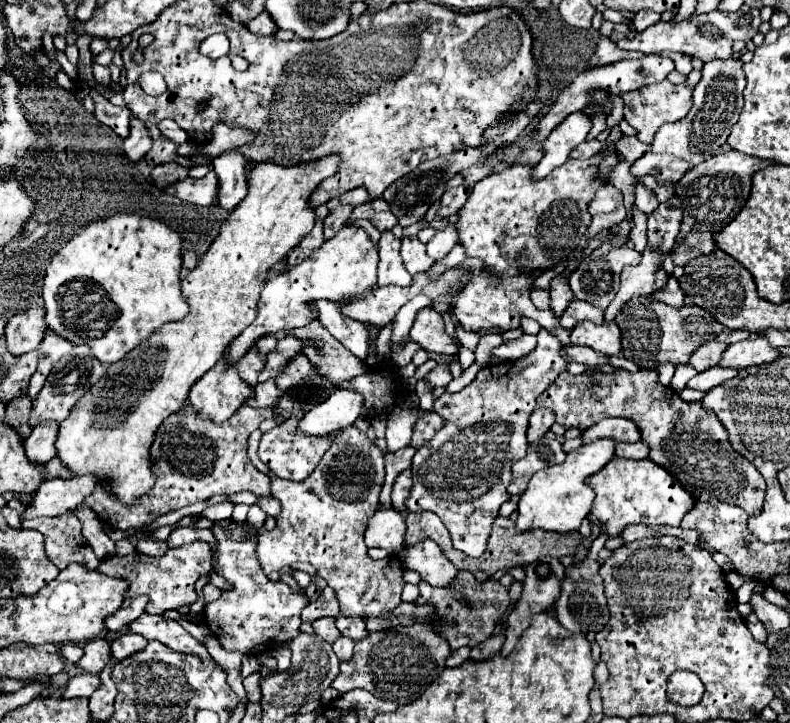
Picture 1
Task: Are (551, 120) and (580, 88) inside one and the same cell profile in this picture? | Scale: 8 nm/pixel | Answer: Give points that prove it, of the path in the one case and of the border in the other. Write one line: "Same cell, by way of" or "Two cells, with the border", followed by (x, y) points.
Same cell, by way of (570, 106)

